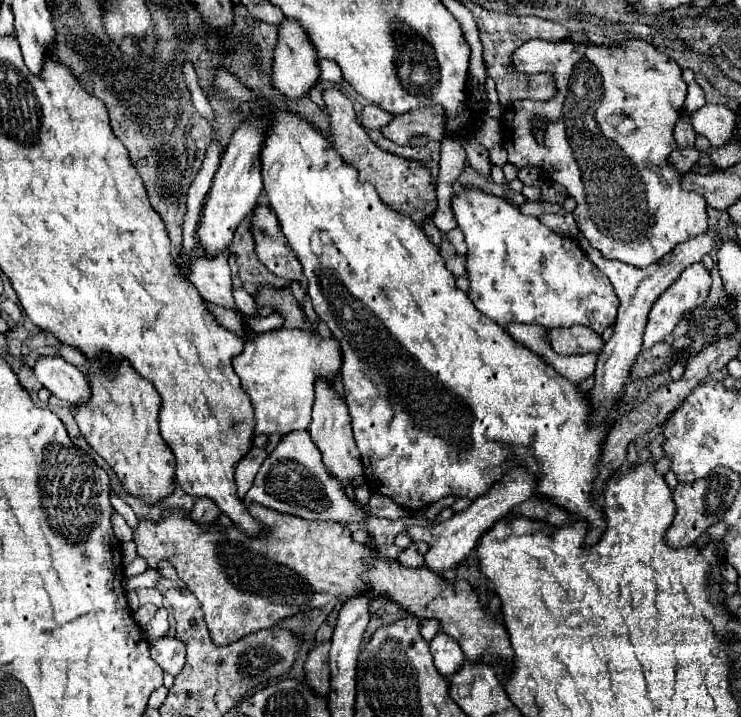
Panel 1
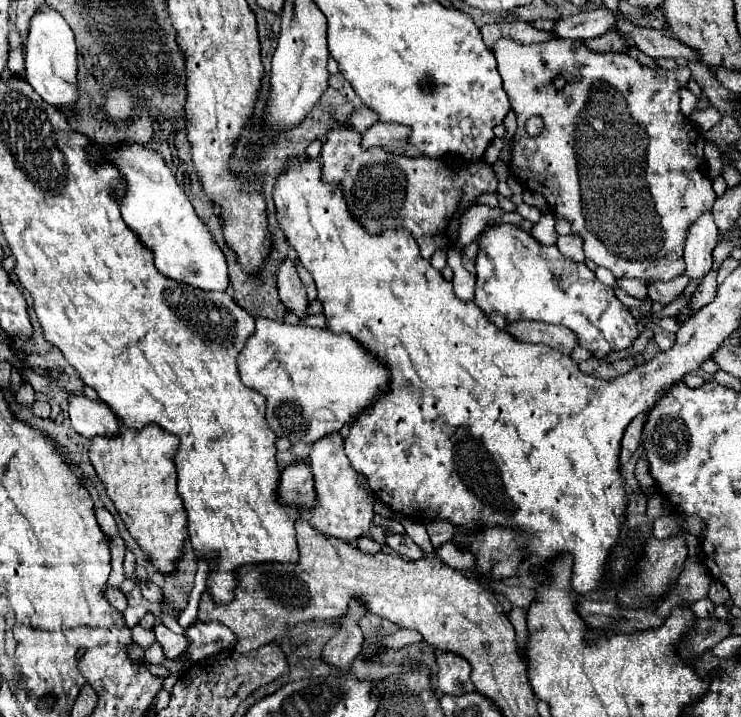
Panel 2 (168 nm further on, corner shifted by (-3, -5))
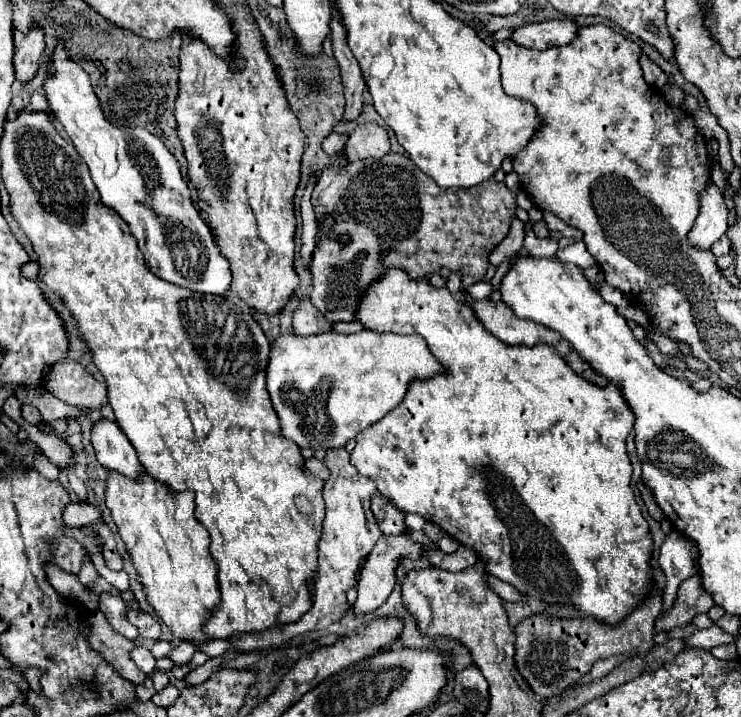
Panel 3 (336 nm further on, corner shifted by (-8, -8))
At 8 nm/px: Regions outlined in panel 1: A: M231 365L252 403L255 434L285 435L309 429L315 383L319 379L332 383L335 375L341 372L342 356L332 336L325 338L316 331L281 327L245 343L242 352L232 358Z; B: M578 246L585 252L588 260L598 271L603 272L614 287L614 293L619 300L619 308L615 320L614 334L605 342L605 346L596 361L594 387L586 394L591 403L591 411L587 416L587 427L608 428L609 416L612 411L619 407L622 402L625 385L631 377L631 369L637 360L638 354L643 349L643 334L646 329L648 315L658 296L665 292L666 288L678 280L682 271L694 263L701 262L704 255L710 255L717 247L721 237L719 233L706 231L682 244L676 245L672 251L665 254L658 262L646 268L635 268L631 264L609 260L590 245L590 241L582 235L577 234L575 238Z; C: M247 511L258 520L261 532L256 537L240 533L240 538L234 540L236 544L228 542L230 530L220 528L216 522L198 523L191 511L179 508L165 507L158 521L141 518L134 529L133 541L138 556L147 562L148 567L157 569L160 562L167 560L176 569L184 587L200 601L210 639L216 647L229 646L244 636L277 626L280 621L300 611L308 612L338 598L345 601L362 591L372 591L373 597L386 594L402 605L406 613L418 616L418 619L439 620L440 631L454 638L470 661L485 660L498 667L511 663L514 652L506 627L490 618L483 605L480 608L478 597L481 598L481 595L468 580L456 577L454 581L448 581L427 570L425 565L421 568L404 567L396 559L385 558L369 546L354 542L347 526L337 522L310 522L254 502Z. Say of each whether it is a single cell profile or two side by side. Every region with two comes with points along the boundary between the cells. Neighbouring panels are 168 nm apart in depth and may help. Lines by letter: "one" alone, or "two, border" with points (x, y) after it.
A: one
B: one
C: one

